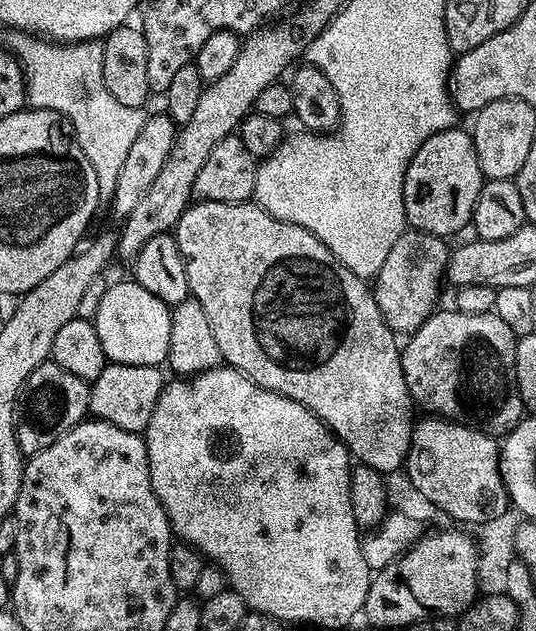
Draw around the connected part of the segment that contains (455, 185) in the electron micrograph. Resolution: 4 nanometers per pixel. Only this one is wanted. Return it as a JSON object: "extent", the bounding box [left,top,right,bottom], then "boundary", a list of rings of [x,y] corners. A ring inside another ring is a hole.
{"extent":[404,129,486,236],"boundary":[[[460,129],[443,130],[430,136],[418,148],[414,160],[410,160],[410,168],[406,168],[404,211],[413,230],[449,236],[471,223],[478,192],[482,192],[486,179],[480,170],[471,133]]]}

